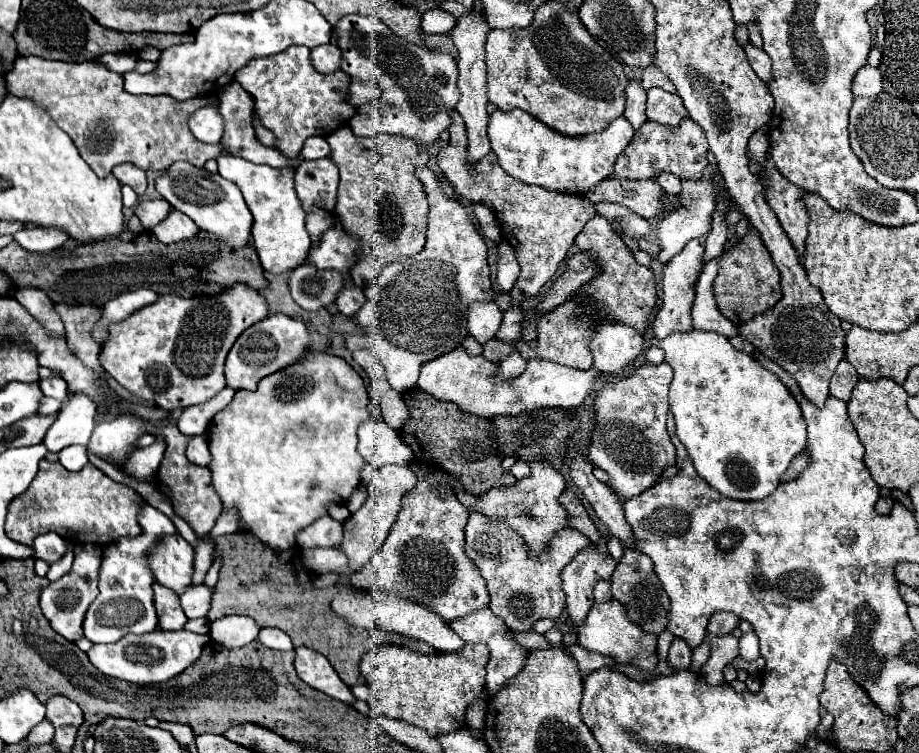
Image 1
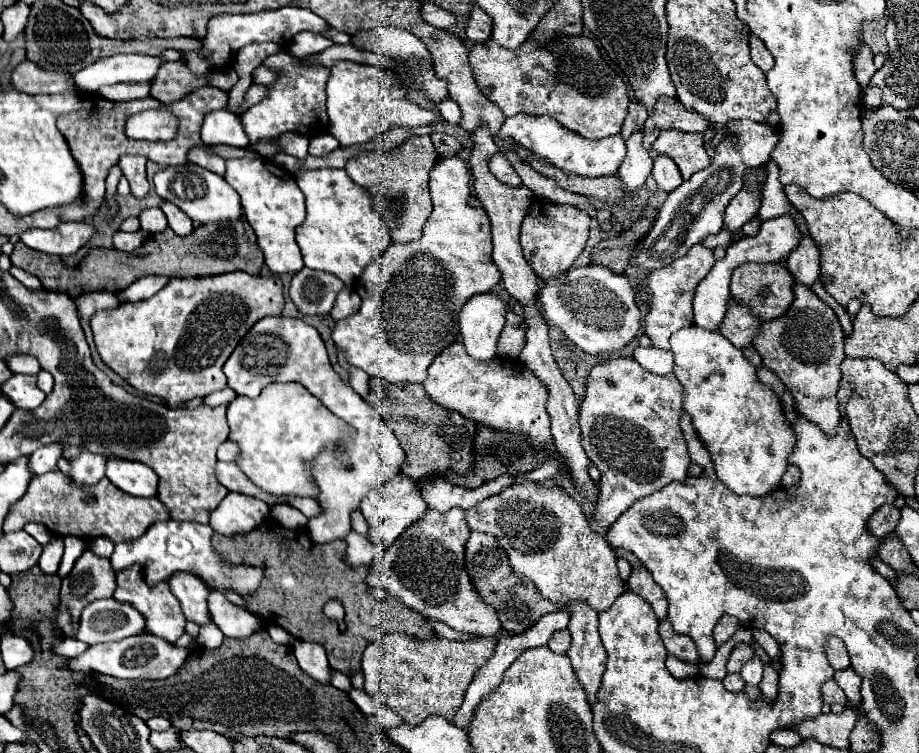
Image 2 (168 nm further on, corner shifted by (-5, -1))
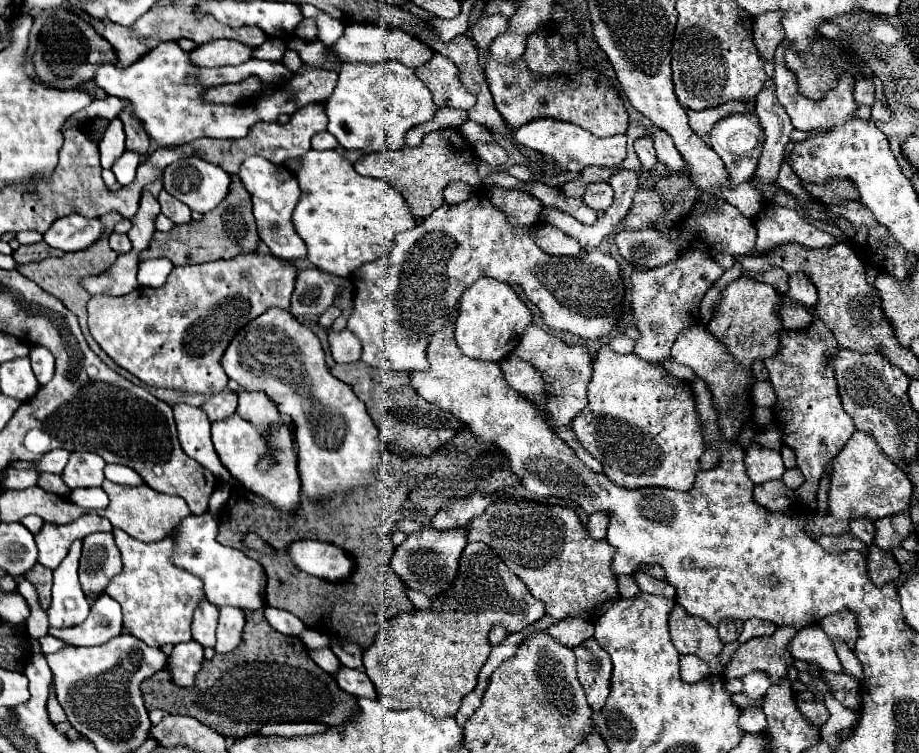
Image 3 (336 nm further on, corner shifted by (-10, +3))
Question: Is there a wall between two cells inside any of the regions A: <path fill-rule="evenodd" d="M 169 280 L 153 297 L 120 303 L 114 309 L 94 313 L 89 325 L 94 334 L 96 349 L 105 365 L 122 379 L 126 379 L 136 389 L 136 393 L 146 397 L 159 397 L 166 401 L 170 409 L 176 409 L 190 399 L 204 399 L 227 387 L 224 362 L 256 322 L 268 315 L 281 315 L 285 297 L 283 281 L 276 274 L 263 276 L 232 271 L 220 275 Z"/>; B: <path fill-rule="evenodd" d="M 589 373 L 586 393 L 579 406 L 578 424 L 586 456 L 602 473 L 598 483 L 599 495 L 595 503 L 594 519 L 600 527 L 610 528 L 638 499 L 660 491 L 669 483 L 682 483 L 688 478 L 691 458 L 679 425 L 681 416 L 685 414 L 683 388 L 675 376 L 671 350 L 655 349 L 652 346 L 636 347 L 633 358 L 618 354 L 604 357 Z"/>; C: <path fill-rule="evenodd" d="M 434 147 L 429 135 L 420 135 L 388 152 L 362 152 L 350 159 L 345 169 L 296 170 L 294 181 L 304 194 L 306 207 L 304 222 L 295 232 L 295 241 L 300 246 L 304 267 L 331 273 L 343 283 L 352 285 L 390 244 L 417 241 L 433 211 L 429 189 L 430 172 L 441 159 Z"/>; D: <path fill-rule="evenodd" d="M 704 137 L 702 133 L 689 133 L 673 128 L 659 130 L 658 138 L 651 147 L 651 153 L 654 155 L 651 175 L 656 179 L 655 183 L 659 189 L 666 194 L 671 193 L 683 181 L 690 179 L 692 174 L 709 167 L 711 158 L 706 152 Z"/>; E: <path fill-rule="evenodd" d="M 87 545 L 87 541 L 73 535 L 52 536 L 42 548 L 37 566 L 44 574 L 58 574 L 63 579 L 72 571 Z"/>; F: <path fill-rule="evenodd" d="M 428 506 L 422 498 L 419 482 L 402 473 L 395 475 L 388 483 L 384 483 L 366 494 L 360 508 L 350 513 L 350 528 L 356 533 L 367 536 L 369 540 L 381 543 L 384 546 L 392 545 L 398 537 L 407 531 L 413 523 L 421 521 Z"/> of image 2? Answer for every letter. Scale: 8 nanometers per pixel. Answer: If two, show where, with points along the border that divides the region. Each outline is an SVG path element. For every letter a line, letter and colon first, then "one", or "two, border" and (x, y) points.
A: one
B: two, border (633, 358), (644, 368), (655, 374), (674, 374)
C: two, border (345, 169), (346, 174), (354, 182), (369, 192), (393, 241)
D: two, border (654, 156), (657, 154), (666, 155), (675, 164), (684, 180)
E: two, border (63, 537), (64, 547), (57, 573)
F: two, border (359, 508), (368, 524), (367, 535)

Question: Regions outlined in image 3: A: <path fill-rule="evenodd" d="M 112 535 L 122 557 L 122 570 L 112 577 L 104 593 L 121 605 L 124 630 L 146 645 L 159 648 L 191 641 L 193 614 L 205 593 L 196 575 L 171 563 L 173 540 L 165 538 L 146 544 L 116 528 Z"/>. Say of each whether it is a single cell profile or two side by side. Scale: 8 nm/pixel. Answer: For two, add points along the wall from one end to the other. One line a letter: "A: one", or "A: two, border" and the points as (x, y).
A: one

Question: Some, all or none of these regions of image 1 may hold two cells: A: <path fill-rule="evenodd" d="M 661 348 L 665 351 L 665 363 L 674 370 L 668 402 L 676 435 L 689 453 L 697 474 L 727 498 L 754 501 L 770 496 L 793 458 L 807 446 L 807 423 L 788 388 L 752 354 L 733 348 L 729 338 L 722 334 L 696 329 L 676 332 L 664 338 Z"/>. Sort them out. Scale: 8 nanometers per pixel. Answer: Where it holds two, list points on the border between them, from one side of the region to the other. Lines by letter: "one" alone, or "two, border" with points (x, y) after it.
A: one

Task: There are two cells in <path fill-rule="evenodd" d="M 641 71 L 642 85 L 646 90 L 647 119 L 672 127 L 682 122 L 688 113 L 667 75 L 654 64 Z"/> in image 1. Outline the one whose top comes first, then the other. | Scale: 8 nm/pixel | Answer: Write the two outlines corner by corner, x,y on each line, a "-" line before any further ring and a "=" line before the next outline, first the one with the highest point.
650,64
645,69
642,69
641,81
643,88
647,91
651,87
661,87
663,90
676,93
675,85
671,83
671,80
667,79
667,75
664,75
660,71
660,68
=
651,87
646,91
646,116
654,122
674,127
688,113
679,95
667,92
661,87

